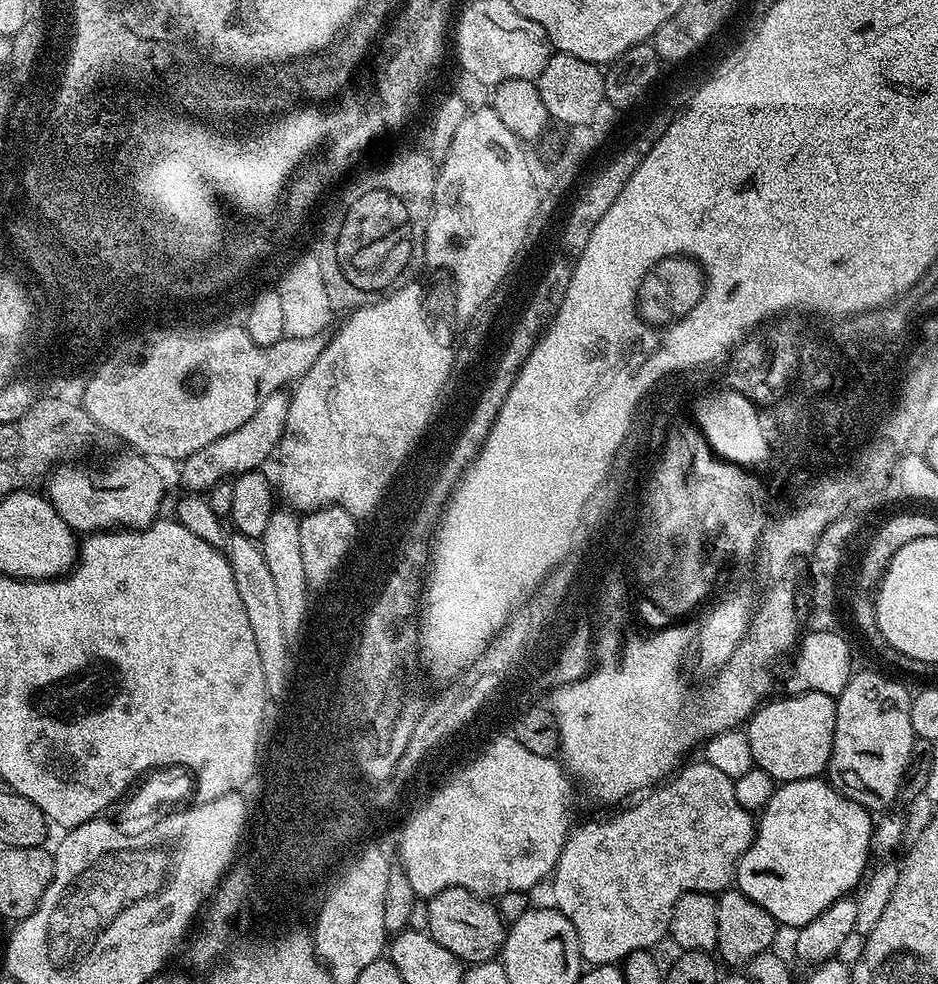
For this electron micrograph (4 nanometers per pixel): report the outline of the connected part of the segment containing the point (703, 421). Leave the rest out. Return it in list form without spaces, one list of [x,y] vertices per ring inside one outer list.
[[[725,389],[718,390],[706,398],[701,397],[694,412],[695,425],[700,429],[710,448],[718,458],[743,468],[751,468],[764,463],[770,446],[766,438],[767,431],[763,425],[759,407],[743,392]]]

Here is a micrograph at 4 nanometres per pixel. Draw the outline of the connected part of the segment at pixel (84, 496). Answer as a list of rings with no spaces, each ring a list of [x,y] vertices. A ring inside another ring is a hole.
[[[128,450],[125,451],[125,456],[116,456],[112,461],[109,462],[105,468],[83,468],[80,464],[64,464],[61,468],[51,469],[50,475],[46,480],[46,487],[48,486],[48,492],[46,491],[47,499],[52,501],[52,505],[54,506],[54,510],[58,510],[58,514],[63,520],[66,521],[67,524],[73,530],[80,534],[91,534],[94,532],[102,532],[105,530],[135,530],[138,528],[146,528],[150,524],[155,524],[158,517],[161,515],[160,507],[164,504],[164,484],[160,481],[160,476],[156,473],[156,468],[151,459],[143,454],[137,454],[135,451]]]

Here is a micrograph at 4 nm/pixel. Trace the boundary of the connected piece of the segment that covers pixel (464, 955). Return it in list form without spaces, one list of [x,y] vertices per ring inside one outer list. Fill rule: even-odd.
[[[447,888],[431,897],[428,904],[428,935],[465,965],[484,964],[503,949],[506,925],[496,911],[495,903],[485,897],[475,896],[465,888]]]

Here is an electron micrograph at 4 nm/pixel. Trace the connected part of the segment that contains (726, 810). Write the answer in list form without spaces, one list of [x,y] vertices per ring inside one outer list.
[[[703,762],[687,764],[667,783],[641,795],[633,808],[618,813],[613,820],[604,820],[601,824],[580,824],[577,828],[575,825],[569,831],[556,870],[550,877],[551,903],[568,919],[570,926],[574,926],[581,961],[592,966],[616,964],[634,951],[654,949],[660,939],[668,936],[670,914],[674,910],[674,902],[678,902],[682,894],[719,894],[733,883],[736,863],[742,854],[746,854],[756,836],[757,821],[753,813],[738,806],[732,780],[722,774],[722,770]]]

